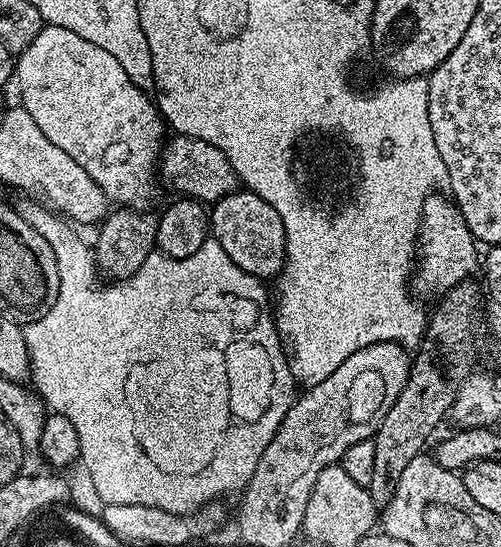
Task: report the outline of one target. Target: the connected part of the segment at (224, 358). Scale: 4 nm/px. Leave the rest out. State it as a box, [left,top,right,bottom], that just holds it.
[17,202,297,514]

